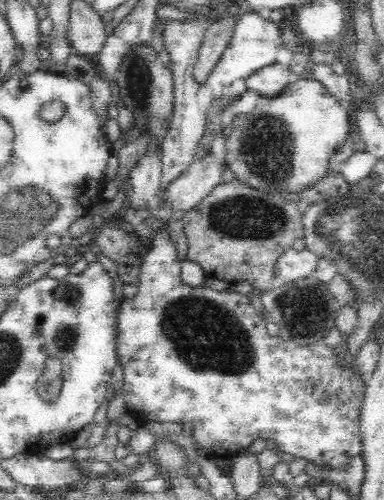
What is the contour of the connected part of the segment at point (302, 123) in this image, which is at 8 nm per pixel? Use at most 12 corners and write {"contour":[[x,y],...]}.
{"contour":[[276,63],[232,119],[236,180],[300,195],[352,133],[342,100]]}

